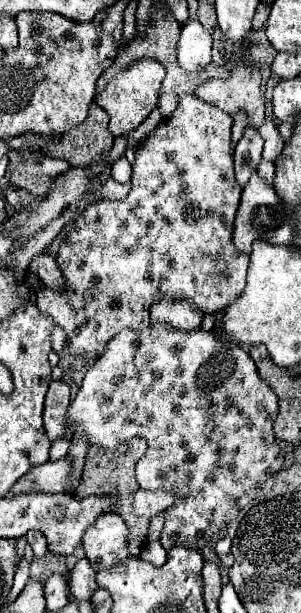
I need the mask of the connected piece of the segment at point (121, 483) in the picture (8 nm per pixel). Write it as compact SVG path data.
M133 438L129 442L123 442L115 452L107 452L103 448L97 448L97 446L89 446L89 452L87 452L87 460L85 460L85 468L83 468L83 476L81 476L81 484L77 486L75 490L75 496L77 498L87 498L91 494L119 494L117 502L109 512L117 512L125 518L129 530L131 530L131 536L129 536L129 550L133 556L139 556L141 554L141 548L145 546L147 540L139 540L139 538L147 538L147 526L149 526L149 520L143 520L139 516L135 516L131 512L131 494L135 490L139 490L139 484L135 480L135 464L137 460L145 454L147 450L147 442L143 438Z

